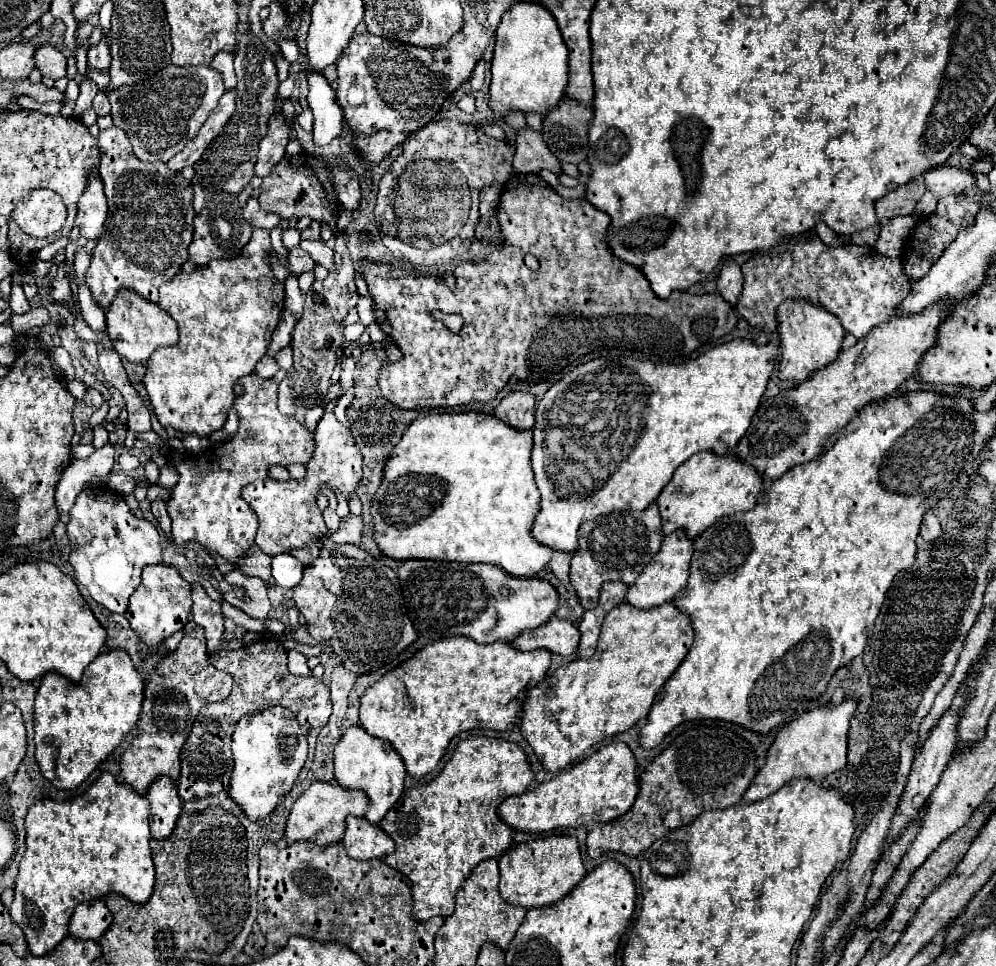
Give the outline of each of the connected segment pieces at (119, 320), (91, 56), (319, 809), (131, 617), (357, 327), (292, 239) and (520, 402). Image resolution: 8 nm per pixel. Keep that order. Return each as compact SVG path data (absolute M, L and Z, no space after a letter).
M121 288L107 310L107 334L115 344L115 350L129 362L147 362L147 358L159 348L177 342L177 322L159 304L145 300L129 288Z
M101 40L95 48L87 50L87 66L99 72L107 72L111 64L111 56L109 56L109 44L107 40Z
M313 782L293 804L287 828L285 828L285 840L287 844L293 844L297 840L311 840L315 844L333 844L341 842L345 834L345 818L349 814L353 816L365 816L369 808L369 796L361 790L341 788L337 782Z
M151 564L143 568L141 584L129 598L129 606L125 610L125 618L129 620L131 628L139 634L145 644L159 644L169 638L173 632L181 630L191 612L191 584L181 576L177 566L171 564Z
M359 321L345 328L345 336L341 346L337 349L337 363L341 361L342 351L351 343L360 339L366 327Z
M285 228L283 230L283 244L285 244L287 250L299 246L299 242L301 242L301 236L299 236L299 232L295 228Z
M509 392L499 406L495 408L495 416L503 422L509 422L515 428L533 428L535 424L535 404L537 398L531 392Z

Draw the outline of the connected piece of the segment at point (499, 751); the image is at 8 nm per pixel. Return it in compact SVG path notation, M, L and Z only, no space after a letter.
M471 736L461 740L445 764L445 768L427 784L409 788L401 800L385 814L379 822L383 832L387 832L395 840L395 852L387 854L383 860L403 872L413 882L413 918L429 920L433 916L451 916L455 910L455 896L463 882L469 878L473 868L487 858L499 858L505 850L509 850L513 840L513 828L505 824L497 816L499 804L513 794L521 794L535 780L535 772L523 748L519 744L487 738L487 736Z

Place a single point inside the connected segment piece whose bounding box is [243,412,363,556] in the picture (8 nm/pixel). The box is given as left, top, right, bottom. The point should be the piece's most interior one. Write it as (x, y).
(288, 518)

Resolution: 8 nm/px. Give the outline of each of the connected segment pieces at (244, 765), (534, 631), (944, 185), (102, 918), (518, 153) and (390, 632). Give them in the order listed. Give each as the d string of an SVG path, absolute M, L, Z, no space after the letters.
M271 706L259 712L245 714L233 732L233 776L229 796L243 808L251 820L265 818L291 790L299 770L307 760L307 738L295 718L283 706Z
M551 618L549 624L543 624L541 628L531 628L521 632L515 640L513 646L517 650L535 650L535 648L547 648L555 654L569 656L575 652L579 644L579 632L577 626L569 620L561 618Z
M941 166L941 168L933 168L929 172L923 174L925 178L925 186L927 190L939 200L951 194L957 194L965 188L975 186L975 178L973 174L969 174L967 170L961 168L951 168L951 166Z
M101 898L81 902L71 916L69 934L81 938L101 938L107 932L111 920L113 916Z
M531 128L519 130L515 140L515 160L513 168L517 172L539 172L543 168L563 174L563 168L559 160L553 156L549 146L543 142L541 132L535 132Z
M325 538L319 558L303 570L303 580L299 586L295 586L293 600L299 612L305 616L309 634L319 644L331 646L333 652L343 660L343 666L355 674L367 674L381 668L417 640L417 632L405 612L397 572L355 544L337 544L331 538Z

